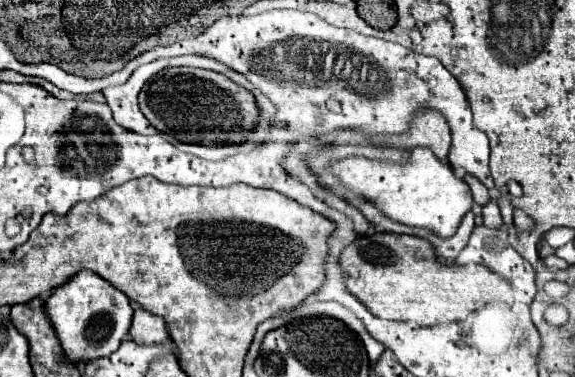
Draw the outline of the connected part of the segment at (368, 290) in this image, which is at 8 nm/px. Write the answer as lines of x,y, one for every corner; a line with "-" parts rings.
362,235
340,251
338,263
346,277
346,289
366,305
372,315
388,321
414,321
426,327
462,321
484,303
500,297
504,293
502,289
510,289
502,277
482,265
454,267
438,263
432,245
414,235

